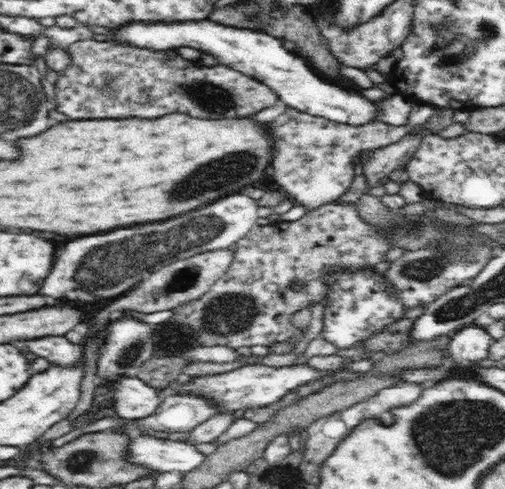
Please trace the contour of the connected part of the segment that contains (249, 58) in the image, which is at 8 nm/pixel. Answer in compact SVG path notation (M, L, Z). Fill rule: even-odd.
M208 19L180 24L135 22L110 30L107 41L112 43L145 47L154 51L176 49L181 46L195 48L217 59L218 64L241 71L244 75L250 75L265 83L286 106L313 116L325 117L327 120L335 120L345 125L360 126L368 125L368 122L373 120L373 114L377 112L371 100L365 100L359 92L345 90L321 80L317 74L311 72L309 66L305 66L306 60L303 56L293 56L293 52L283 46L283 40L262 31L224 26Z

